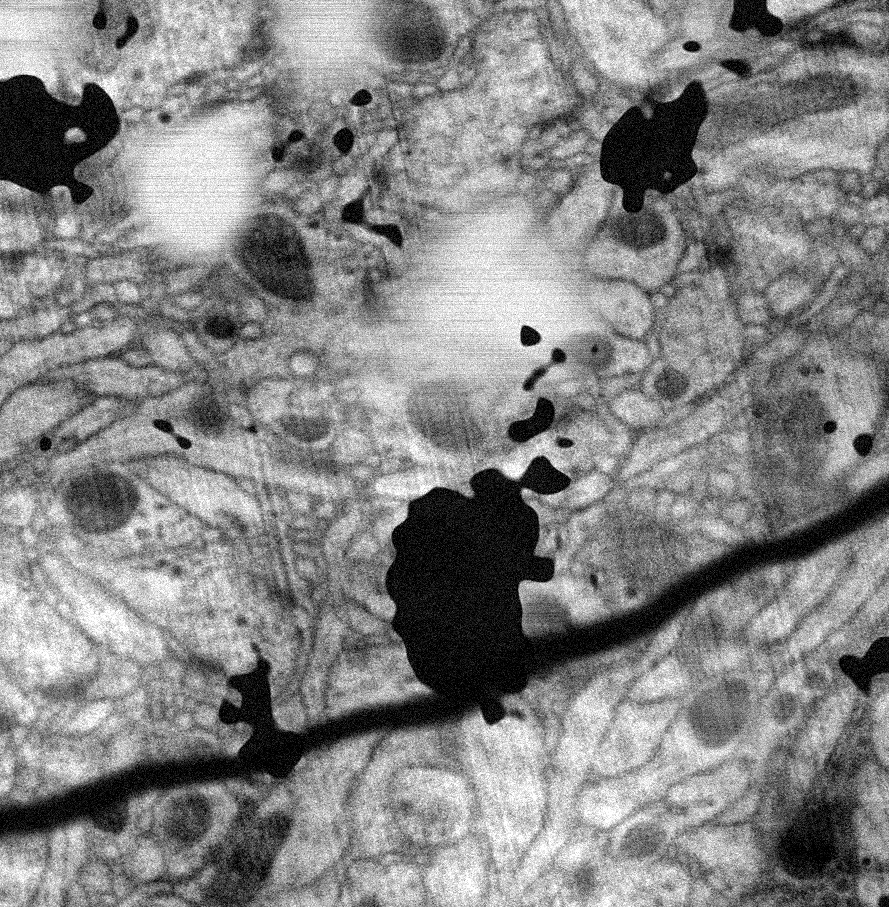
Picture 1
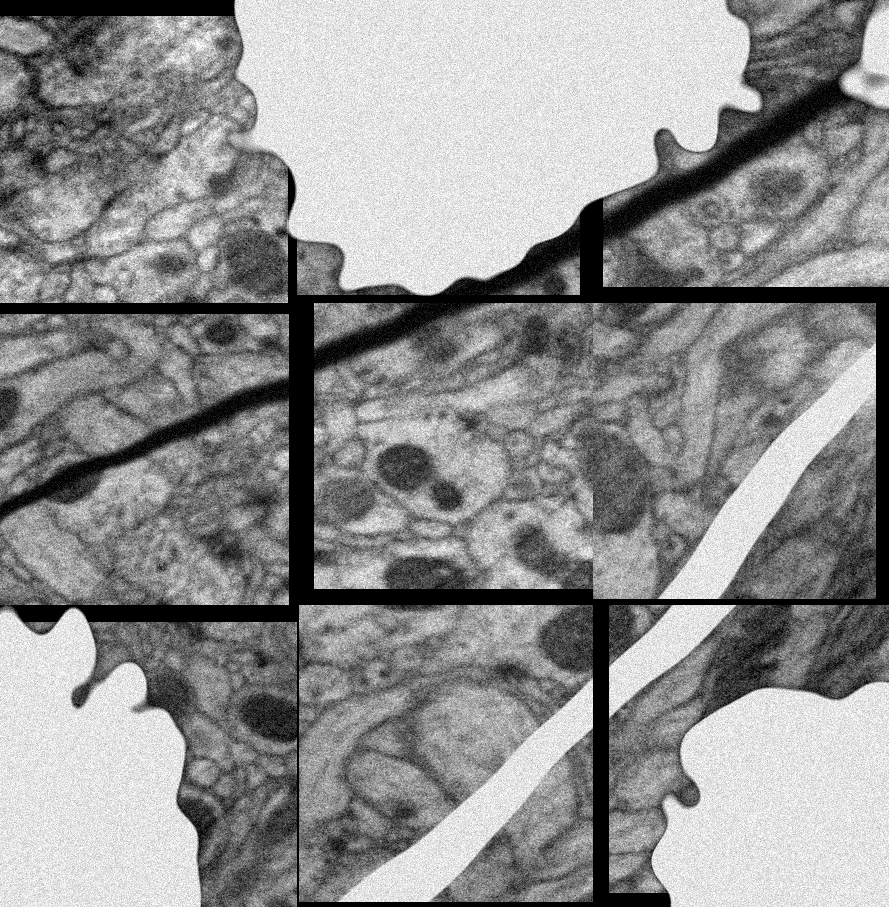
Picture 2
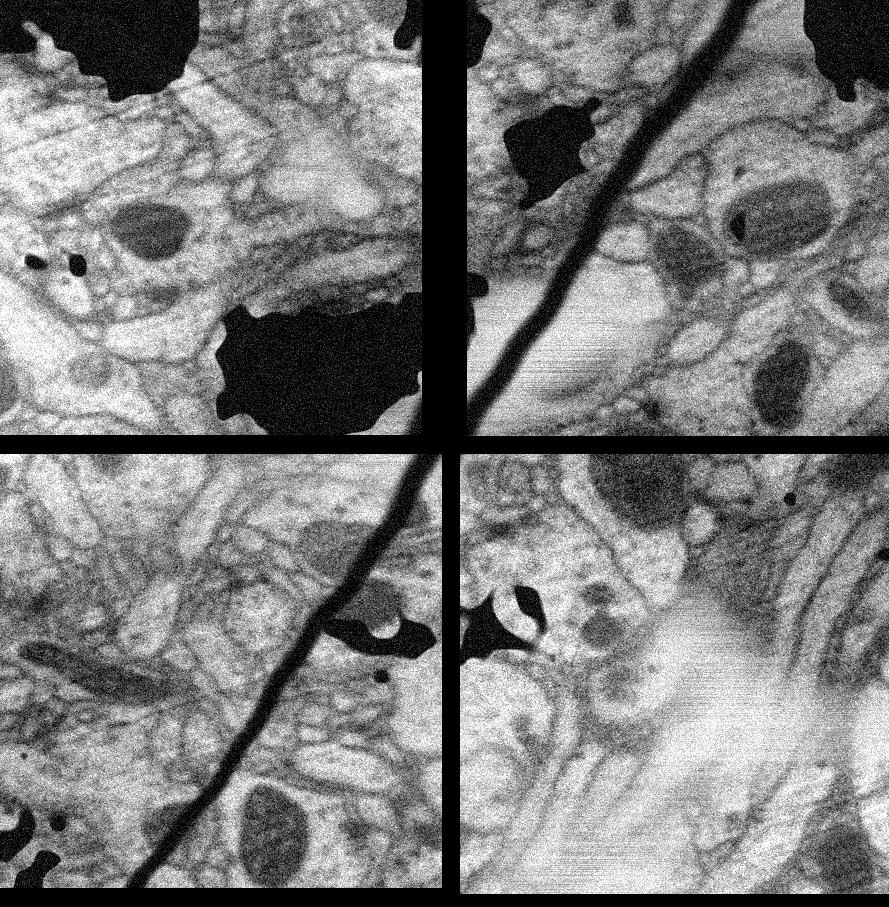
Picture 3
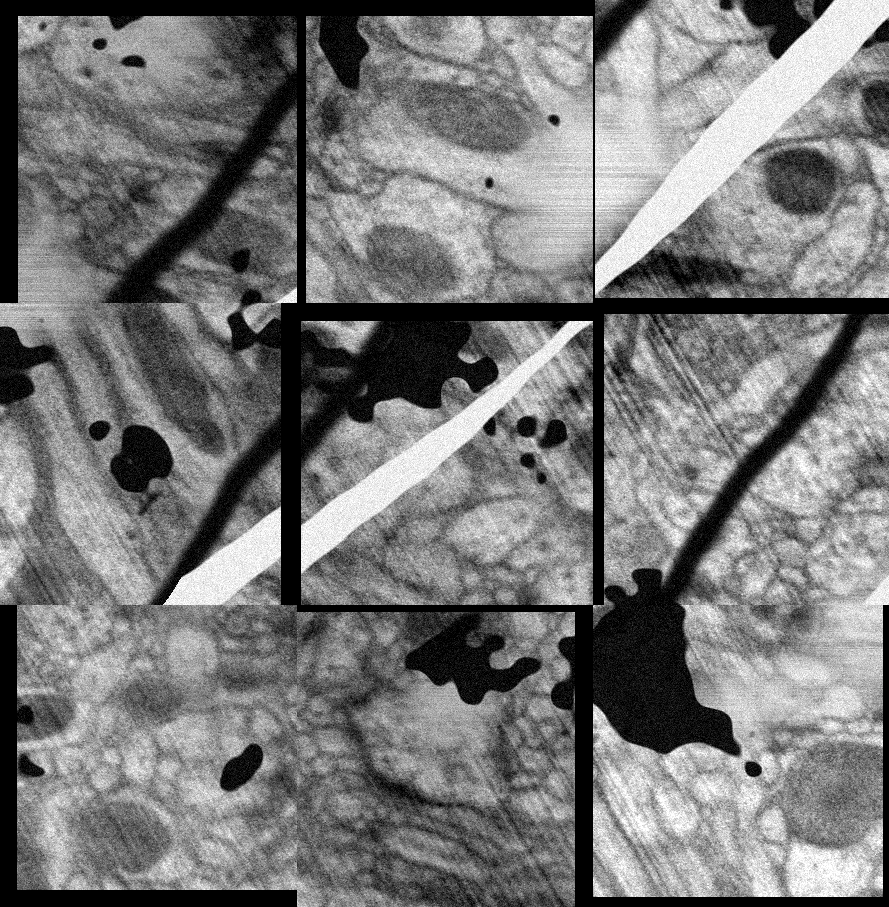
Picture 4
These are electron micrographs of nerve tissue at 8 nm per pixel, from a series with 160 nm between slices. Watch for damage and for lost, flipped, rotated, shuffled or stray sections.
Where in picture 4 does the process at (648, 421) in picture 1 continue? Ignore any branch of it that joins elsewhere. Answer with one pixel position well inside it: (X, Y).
(806, 671)

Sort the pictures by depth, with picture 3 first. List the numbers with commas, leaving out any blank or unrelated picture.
3, 4, 2, 1

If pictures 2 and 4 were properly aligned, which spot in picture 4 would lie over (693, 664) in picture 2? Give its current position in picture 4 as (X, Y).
(220, 377)

